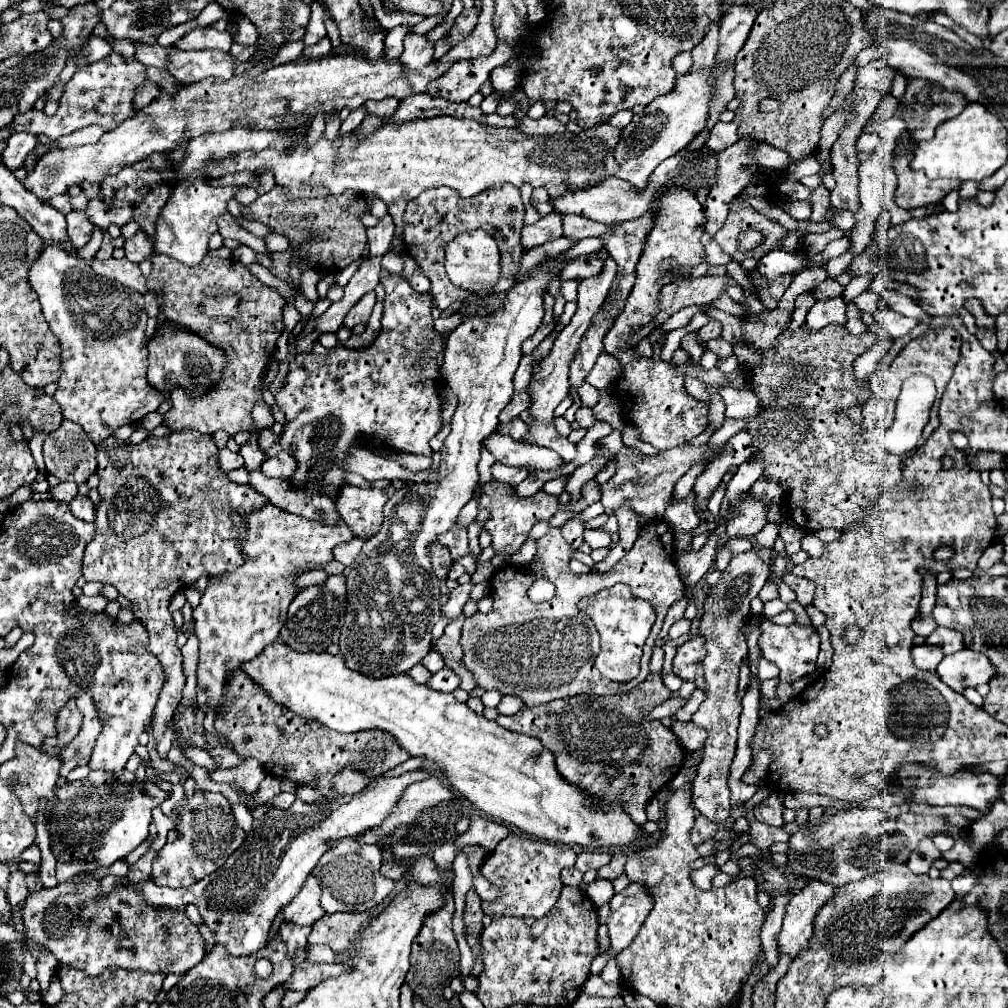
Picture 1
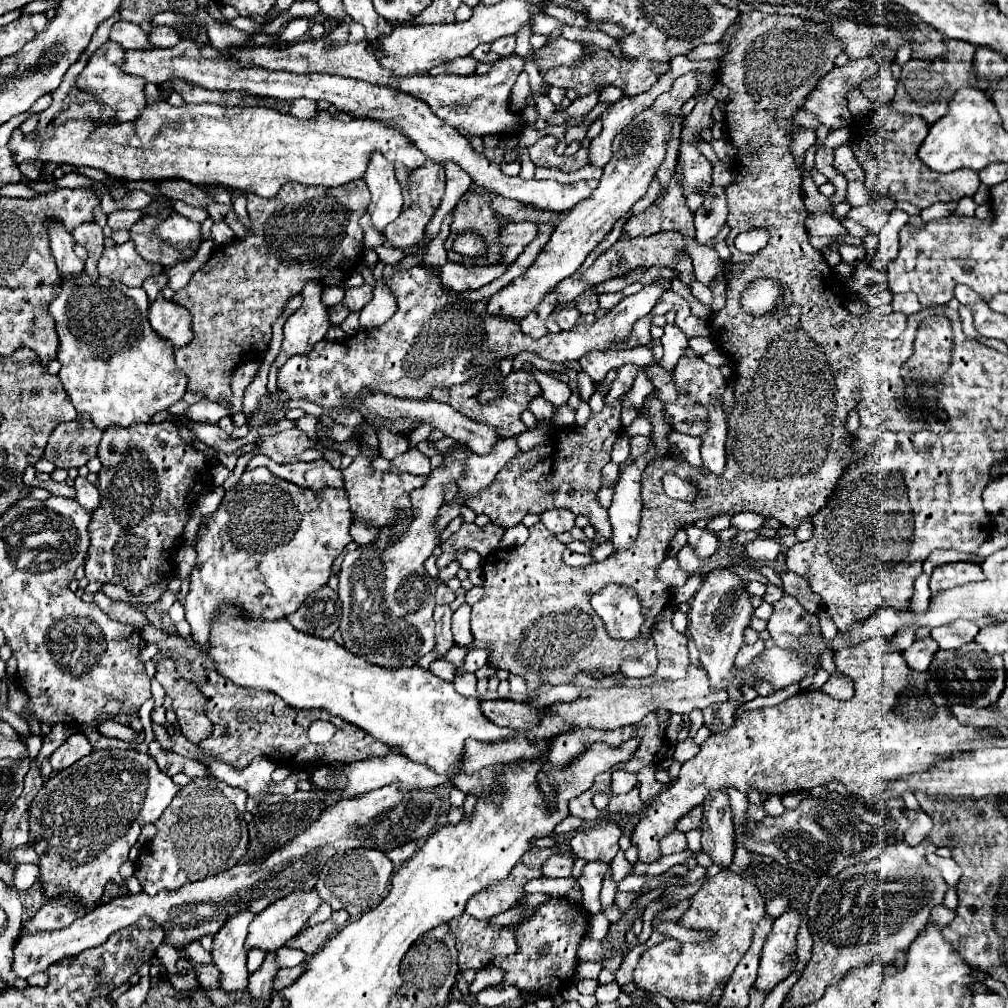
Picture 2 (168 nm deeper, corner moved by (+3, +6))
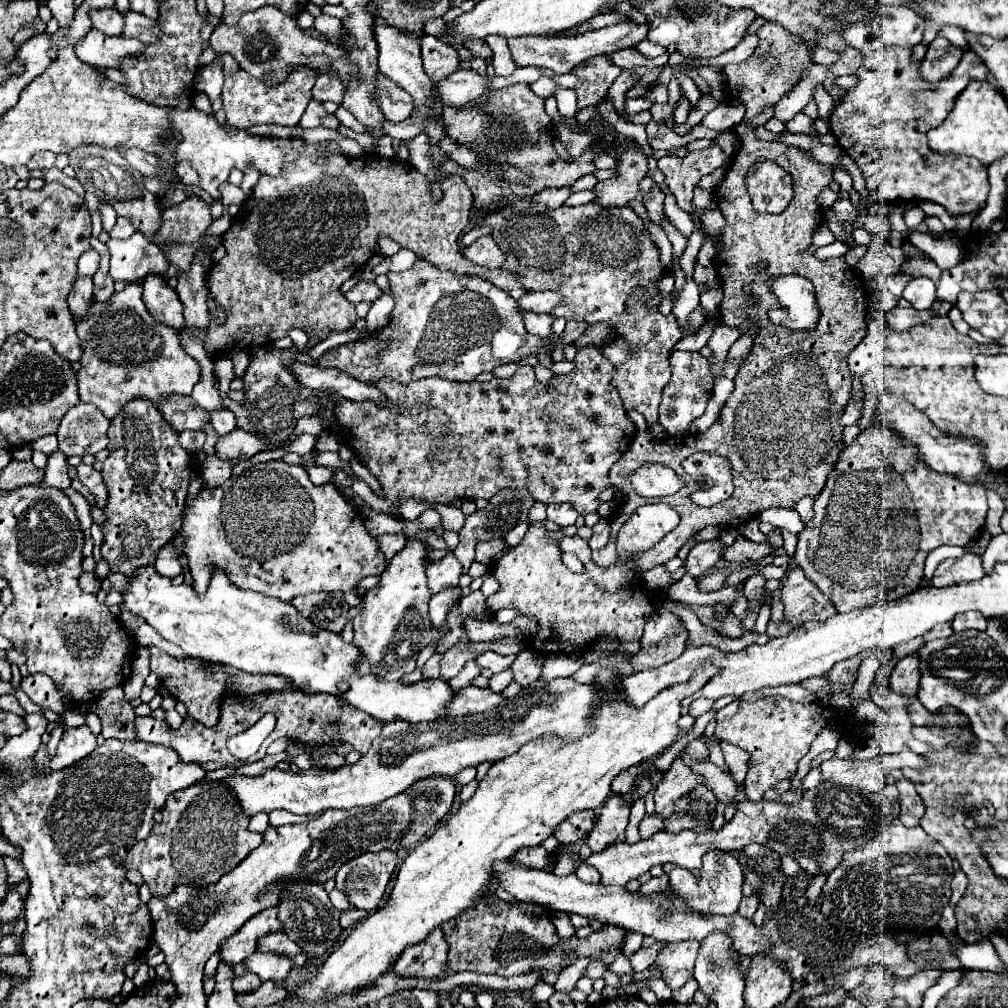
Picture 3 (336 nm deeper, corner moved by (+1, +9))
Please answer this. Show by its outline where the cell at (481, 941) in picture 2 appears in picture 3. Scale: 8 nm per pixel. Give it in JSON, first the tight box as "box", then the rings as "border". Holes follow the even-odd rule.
{"box":[441,897,625,984],"border":[[[497,897],[477,898],[475,906],[441,926],[449,942],[449,968],[453,972],[477,972],[477,974],[497,974],[515,976],[531,970],[547,970],[545,982],[555,984],[557,974],[567,956],[595,956],[603,964],[611,964],[619,954],[617,946],[625,938],[625,932],[617,926],[603,926],[603,930],[593,932],[587,938],[571,938],[559,944],[555,926],[551,922],[551,912],[545,906],[531,902],[504,902]]]}

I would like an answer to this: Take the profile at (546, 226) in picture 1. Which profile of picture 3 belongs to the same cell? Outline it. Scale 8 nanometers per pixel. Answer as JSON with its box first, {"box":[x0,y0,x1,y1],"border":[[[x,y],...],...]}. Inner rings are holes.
{"box":[463,236,503,268],"border":[[[483,236],[479,240],[475,240],[471,246],[467,246],[463,250],[463,256],[479,266],[487,266],[487,268],[501,268],[503,266],[503,250],[499,248],[499,244],[495,244],[495,238],[491,236]]]}

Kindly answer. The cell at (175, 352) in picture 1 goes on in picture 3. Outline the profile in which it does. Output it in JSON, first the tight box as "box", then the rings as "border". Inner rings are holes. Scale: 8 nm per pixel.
{"box":[143,276,185,330],"border":[[[147,276],[143,280],[143,300],[149,310],[149,314],[175,330],[181,330],[185,326],[183,318],[183,302],[179,300],[177,292],[167,286],[167,282],[161,276]]]}

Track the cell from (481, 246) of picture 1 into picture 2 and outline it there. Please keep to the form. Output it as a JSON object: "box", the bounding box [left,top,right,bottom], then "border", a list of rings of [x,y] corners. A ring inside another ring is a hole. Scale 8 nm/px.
{"box":[455,233,485,257],"border":[[[465,233],[455,241],[455,251],[463,253],[463,255],[471,255],[477,257],[481,253],[485,253],[485,245],[481,241],[481,237],[477,237],[477,233]]]}

